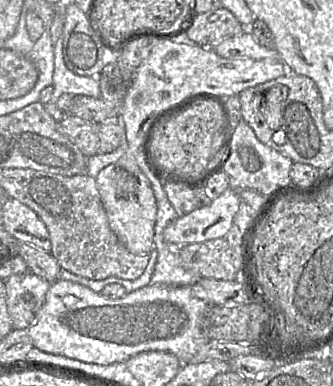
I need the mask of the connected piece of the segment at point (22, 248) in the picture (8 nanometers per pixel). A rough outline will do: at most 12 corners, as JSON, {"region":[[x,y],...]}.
{"region":[[19,240],[28,272],[51,284],[61,267],[51,253]]}

